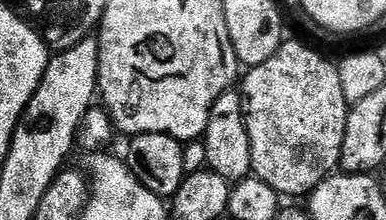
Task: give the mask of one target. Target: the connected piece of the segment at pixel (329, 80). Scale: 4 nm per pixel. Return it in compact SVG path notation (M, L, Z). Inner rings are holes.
M284 40L283 46L268 61L250 66L246 70L247 78L243 81L243 89L241 88L251 148L250 172L269 183L269 187L273 187L280 195L299 193L316 180L315 172L319 169L319 160L343 140L349 112L349 102L343 94L336 62L326 61L317 50L295 40Z

